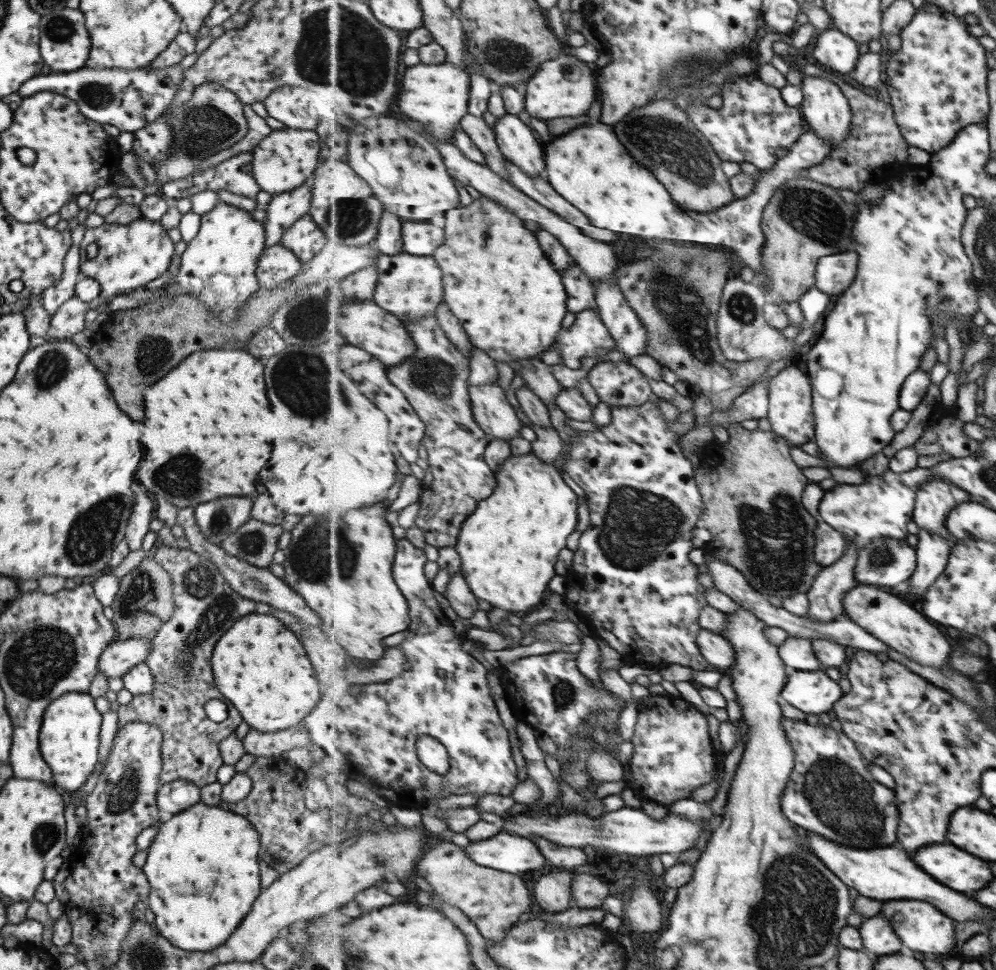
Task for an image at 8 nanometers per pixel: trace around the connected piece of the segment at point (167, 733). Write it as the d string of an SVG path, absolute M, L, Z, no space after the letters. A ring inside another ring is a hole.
M157 544L149 554L155 559L170 576L172 582L172 602L170 609L171 616L155 632L155 637L151 639L151 649L149 655L145 657L144 664L153 675L153 691L148 694L138 695L132 698L129 704L118 706L116 714L118 716L117 725L123 726L128 722L146 722L150 725L158 726L162 732L160 744L161 771L159 773L159 784L165 784L173 780L189 781L201 788L206 784L216 781L217 770L222 766L218 742L225 738L225 735L234 732L241 722L240 714L233 705L223 698L216 690L213 682L210 658L213 646L217 643L217 638L231 628L235 620L254 612L254 600L239 596L221 576L217 566L205 557L196 552L186 549L178 549L168 545ZM207 700L221 700L227 704L227 720L223 722L211 722L204 713L204 705Z

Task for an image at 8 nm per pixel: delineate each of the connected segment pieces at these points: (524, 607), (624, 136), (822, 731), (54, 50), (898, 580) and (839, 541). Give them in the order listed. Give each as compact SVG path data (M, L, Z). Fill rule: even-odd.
M535 453L511 455L496 472L497 486L493 498L486 498L477 507L477 514L463 524L456 549L462 558L460 573L467 578L471 590L489 600L497 608L509 612L537 610L549 588L549 580L555 576L555 564L559 552L567 548L567 538L575 532L579 522L579 500L571 486L565 482L554 464L541 460Z
M663 97L653 106L632 110L617 126L617 136L625 142L627 150L641 162L649 166L673 198L694 213L713 213L735 201L730 179L724 172L724 161L717 155L712 142L695 126L686 111L679 109L673 100Z
M788 718L784 721L790 741L796 750L796 769L793 770L788 788L782 798L784 813L790 821L804 830L820 834L831 842L839 842L845 846L857 846L861 850L869 848L885 848L898 840L900 825L899 799L896 789L891 789L877 782L869 772L868 758L860 751L856 742L842 730L837 732L829 725L813 726L806 721Z
M65 7L40 15L38 30L40 31L38 51L43 64L46 64L51 72L66 73L84 66L90 49L90 40L84 27L84 16L78 8Z
M879 537L860 550L856 580L877 587L898 587L910 580L917 567L917 549L911 547L907 539Z
M824 520L818 521L816 528L816 561L821 566L835 565L847 550L847 540L840 530L835 530Z

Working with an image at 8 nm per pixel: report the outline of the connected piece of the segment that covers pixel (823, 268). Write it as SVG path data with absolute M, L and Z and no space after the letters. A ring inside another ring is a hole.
M855 250L820 258L816 266L816 288L836 297L841 296L856 280L859 255Z

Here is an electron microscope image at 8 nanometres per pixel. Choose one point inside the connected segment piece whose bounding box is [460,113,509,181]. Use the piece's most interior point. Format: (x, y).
(484, 135)

